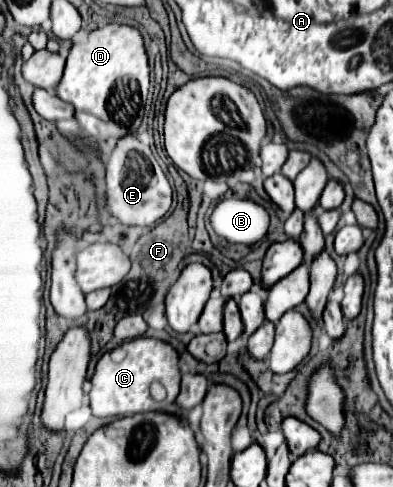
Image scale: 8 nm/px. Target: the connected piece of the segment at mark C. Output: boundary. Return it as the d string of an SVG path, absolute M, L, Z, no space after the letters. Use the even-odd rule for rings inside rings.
M149 337L125 341L117 349L103 353L91 377L89 399L91 399L93 415L95 417L131 417L137 413L169 409L179 393L179 381L181 381L177 359L179 359L177 351L171 345ZM153 381L159 381L167 391L167 399L161 403L153 401L149 395L149 385Z

